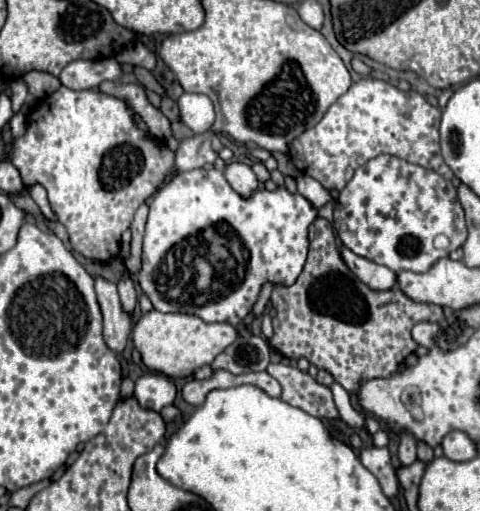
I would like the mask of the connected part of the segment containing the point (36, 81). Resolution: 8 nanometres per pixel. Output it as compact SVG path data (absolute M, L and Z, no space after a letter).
M28 71L26 75L22 75L22 81L28 85L30 95L36 99L52 95L60 87L60 79L44 71Z

